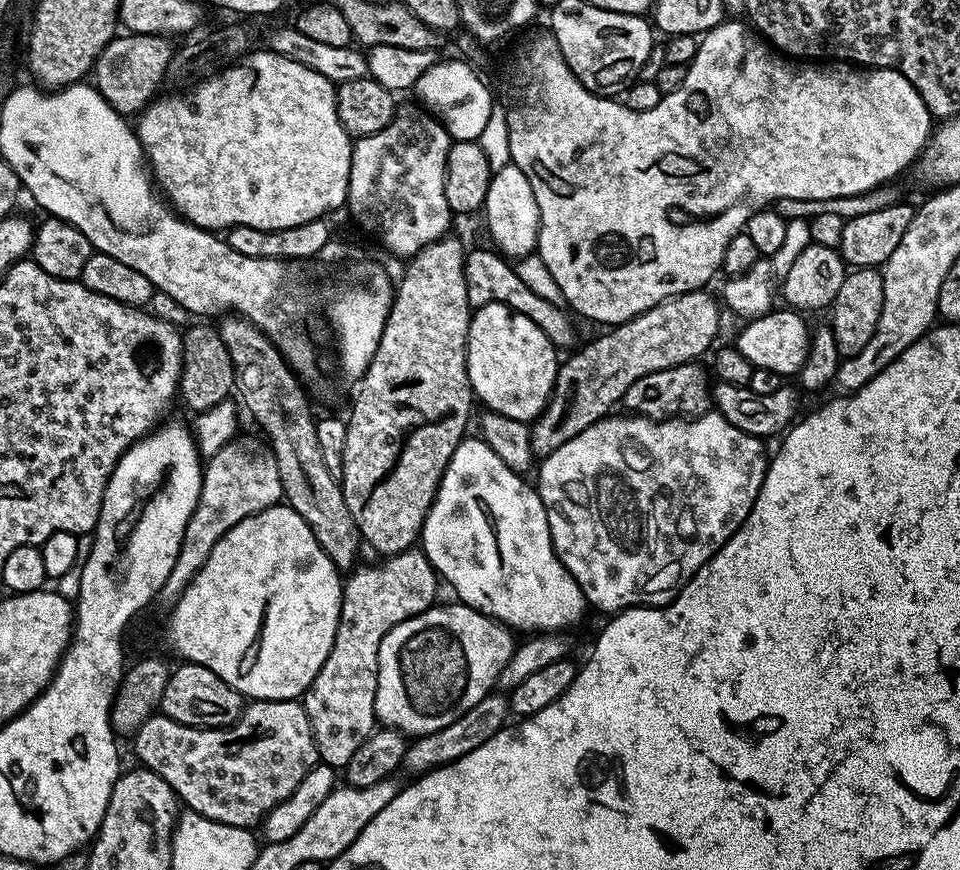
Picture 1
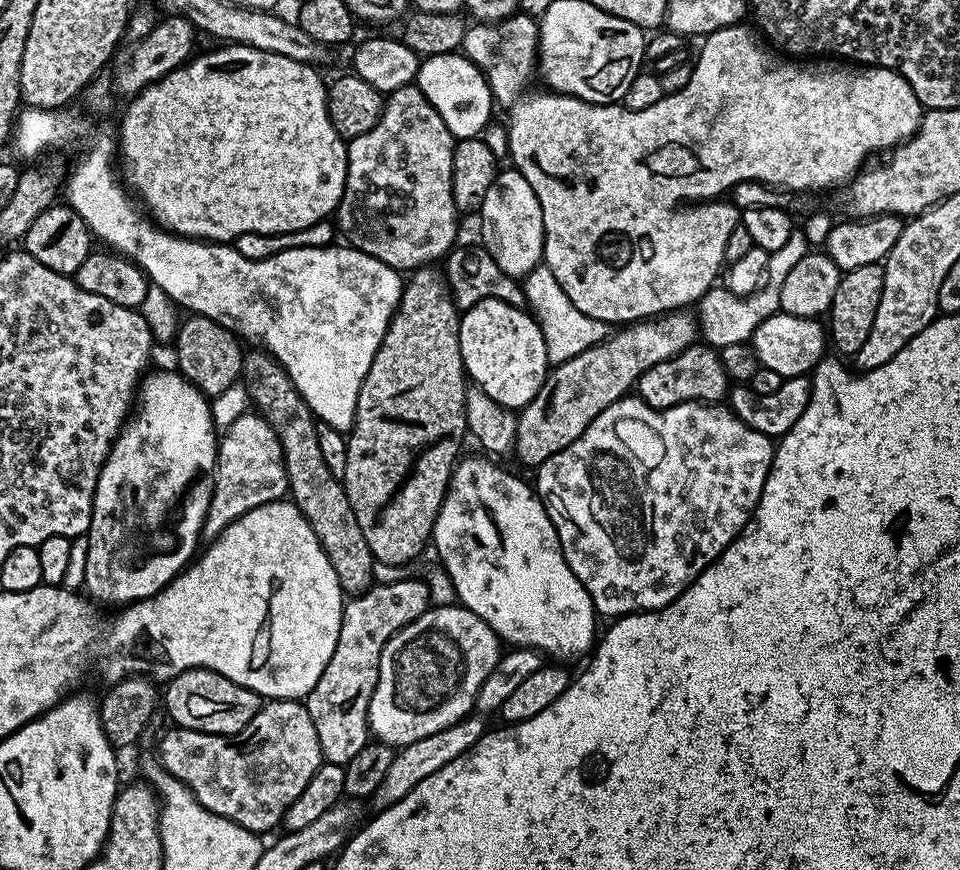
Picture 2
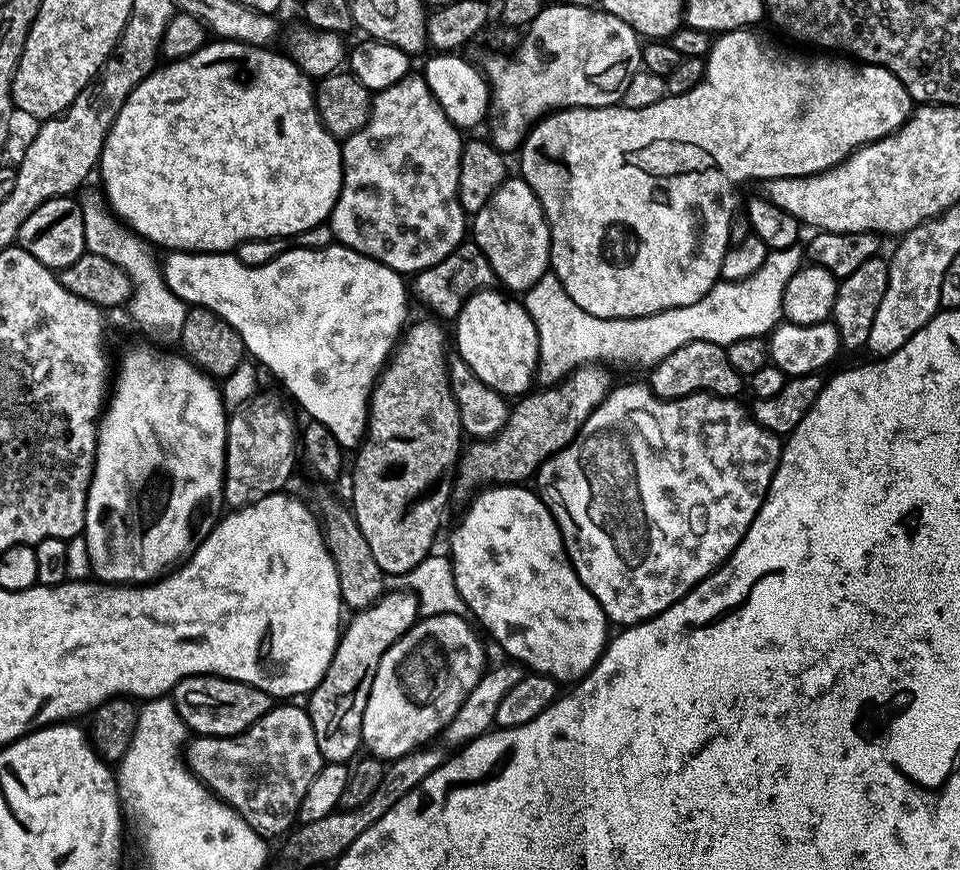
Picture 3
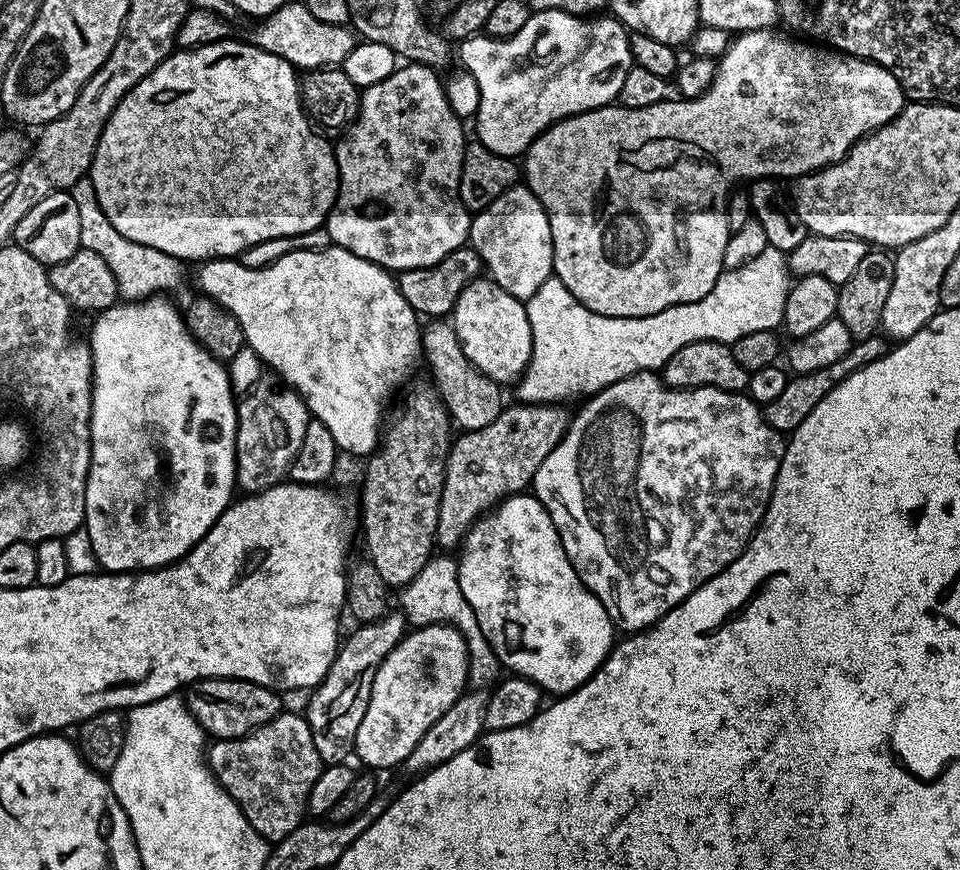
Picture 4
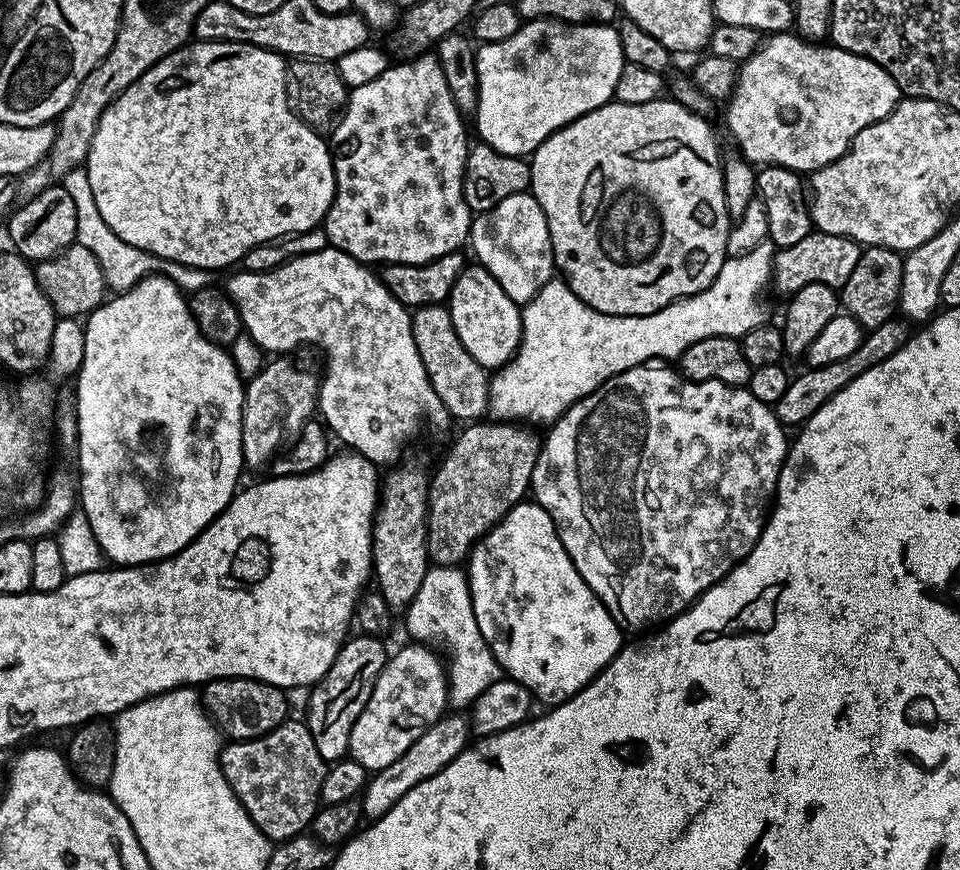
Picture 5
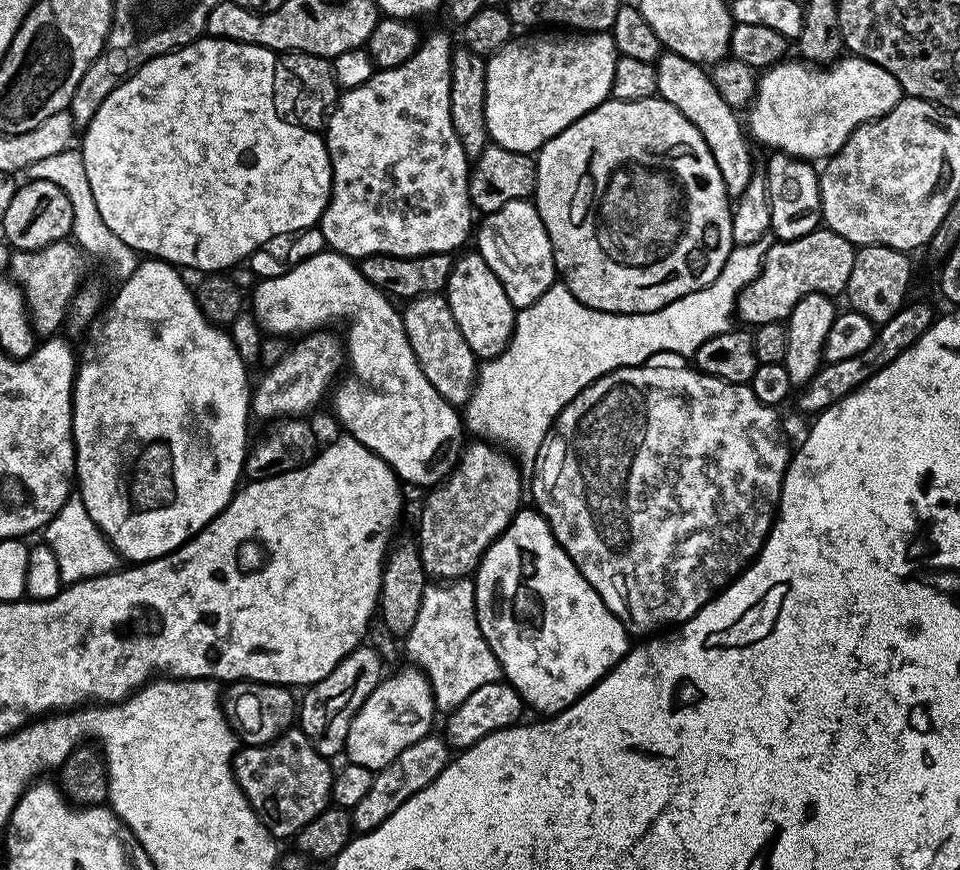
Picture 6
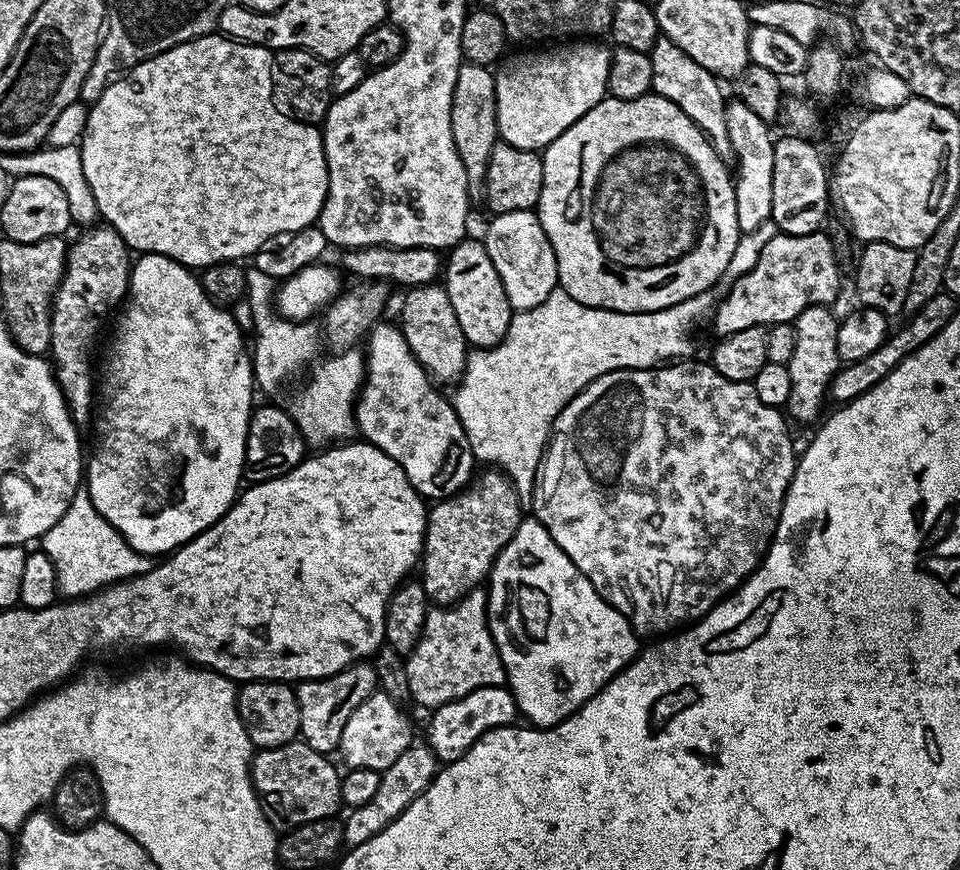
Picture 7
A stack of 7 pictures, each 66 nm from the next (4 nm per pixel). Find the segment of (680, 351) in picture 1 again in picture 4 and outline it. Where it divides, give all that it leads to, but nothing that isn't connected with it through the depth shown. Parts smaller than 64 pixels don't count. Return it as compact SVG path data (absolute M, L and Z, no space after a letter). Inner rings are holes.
M523 402L513 405L507 405L489 426L463 431L453 439L439 498L435 543L444 547L441 549L459 547L481 516L509 496L523 493L531 485L539 466L546 462L546 454L550 454L566 434L570 423L570 412L564 409L567 407Z

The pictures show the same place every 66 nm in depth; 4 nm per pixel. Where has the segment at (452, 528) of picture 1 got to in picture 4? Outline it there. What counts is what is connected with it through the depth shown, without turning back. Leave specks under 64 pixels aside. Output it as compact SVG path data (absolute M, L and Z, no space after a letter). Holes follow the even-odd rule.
M535 495L509 496L507 500L497 504L494 510L481 516L464 536L463 543L458 548L458 553L460 553L460 556L458 555L457 581L460 583L461 592L465 595L466 602L470 604L470 610L474 612L478 626L481 627L482 634L485 635L490 647L492 647L493 654L496 655L499 663L505 669L506 667L509 668L507 670L509 673L525 676L530 682L539 686L541 693L553 692L551 695L559 698L573 692L575 688L581 688L603 666L604 660L614 647L614 639L612 640L614 625L611 618L606 614L600 599L578 578L570 558L566 558L566 550L562 546L560 535L550 518L550 514L542 507Z

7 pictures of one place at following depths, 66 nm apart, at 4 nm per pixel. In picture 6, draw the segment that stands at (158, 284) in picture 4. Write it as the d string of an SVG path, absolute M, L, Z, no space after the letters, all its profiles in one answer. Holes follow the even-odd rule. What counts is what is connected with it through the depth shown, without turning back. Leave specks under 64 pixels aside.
M69 148L66 151L54 154L53 157L42 158L41 161L34 162L33 166L23 167L16 174L23 183L30 181L54 182L70 199L72 228L70 236L76 246L89 257L94 256L104 260L118 282L123 282L134 274L134 270L137 269L140 261L139 253L136 253L132 247L126 246L103 221L97 203L94 202L90 182L86 179L86 166L79 149Z

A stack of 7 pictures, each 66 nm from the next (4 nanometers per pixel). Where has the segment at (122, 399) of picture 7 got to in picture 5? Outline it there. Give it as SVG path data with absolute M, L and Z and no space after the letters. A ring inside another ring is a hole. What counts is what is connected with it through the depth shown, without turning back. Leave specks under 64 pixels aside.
M153 274L142 277L128 292L122 292L105 299L94 311L87 313L84 325L84 360L76 380L76 425L78 426L77 454L80 454L78 467L78 504L98 538L98 546L113 565L154 564L181 552L191 544L232 501L238 491L240 468L245 467L242 454L242 406L244 405L245 381L236 371L229 349L216 344L200 332L194 314L188 309L185 293L168 276Z

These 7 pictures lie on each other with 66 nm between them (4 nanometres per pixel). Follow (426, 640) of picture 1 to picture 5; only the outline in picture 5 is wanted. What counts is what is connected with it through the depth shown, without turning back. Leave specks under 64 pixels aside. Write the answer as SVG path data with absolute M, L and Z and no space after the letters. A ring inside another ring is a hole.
M408 642L401 652L393 651L387 664L385 664L378 682L374 682L374 690L370 694L370 702L358 714L358 722L354 722L354 730L350 730L350 746L348 747L351 759L358 761L369 773L380 772L394 758L402 758L418 738L433 724L435 720L445 715L449 707L448 677L445 665L431 652L431 647L423 643Z

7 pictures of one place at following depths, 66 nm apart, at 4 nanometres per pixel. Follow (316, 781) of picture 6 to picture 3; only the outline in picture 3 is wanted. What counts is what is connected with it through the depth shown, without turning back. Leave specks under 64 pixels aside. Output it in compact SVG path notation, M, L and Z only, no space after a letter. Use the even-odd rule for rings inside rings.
M277 703L254 726L238 736L193 735L186 744L186 763L208 791L234 809L258 835L280 836L293 827L310 782L325 764L314 738L307 707ZM293 820L293 824L292 824ZM292 824L292 825L291 825ZM289 827L289 828L288 828ZM288 828L288 829L287 829Z

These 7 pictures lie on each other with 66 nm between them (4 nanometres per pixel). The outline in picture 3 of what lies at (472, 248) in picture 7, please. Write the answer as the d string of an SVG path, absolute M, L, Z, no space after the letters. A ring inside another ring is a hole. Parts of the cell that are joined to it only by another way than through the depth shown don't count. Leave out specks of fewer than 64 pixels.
M481 290L472 295L462 306L462 310L456 315L454 327L456 327L456 348L459 359L474 370L482 382L486 382L488 388L502 393L506 398L520 398L533 387L536 374L536 363L540 361L540 339L536 333L536 327L532 316L524 309L519 299L509 298L503 291Z

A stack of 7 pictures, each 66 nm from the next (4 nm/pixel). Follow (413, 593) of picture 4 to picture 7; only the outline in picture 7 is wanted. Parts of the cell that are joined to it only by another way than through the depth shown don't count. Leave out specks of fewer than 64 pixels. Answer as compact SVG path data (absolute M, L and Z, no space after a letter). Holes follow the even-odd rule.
M476 587L454 605L431 607L427 612L419 642L414 651L407 655L405 663L411 699L428 708L427 710L440 708L446 702L457 700L488 685L502 686L507 681L507 676L496 643L489 632L487 591Z

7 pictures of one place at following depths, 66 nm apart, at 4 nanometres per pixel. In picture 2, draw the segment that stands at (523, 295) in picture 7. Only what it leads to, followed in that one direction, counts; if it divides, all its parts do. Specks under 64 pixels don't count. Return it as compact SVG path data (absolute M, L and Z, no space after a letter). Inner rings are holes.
M515 170L497 171L494 182L482 198L482 206L478 213L480 219L479 243L506 270L506 274L523 278L532 272L544 259L544 223L542 222L542 206L538 202L538 194Z

